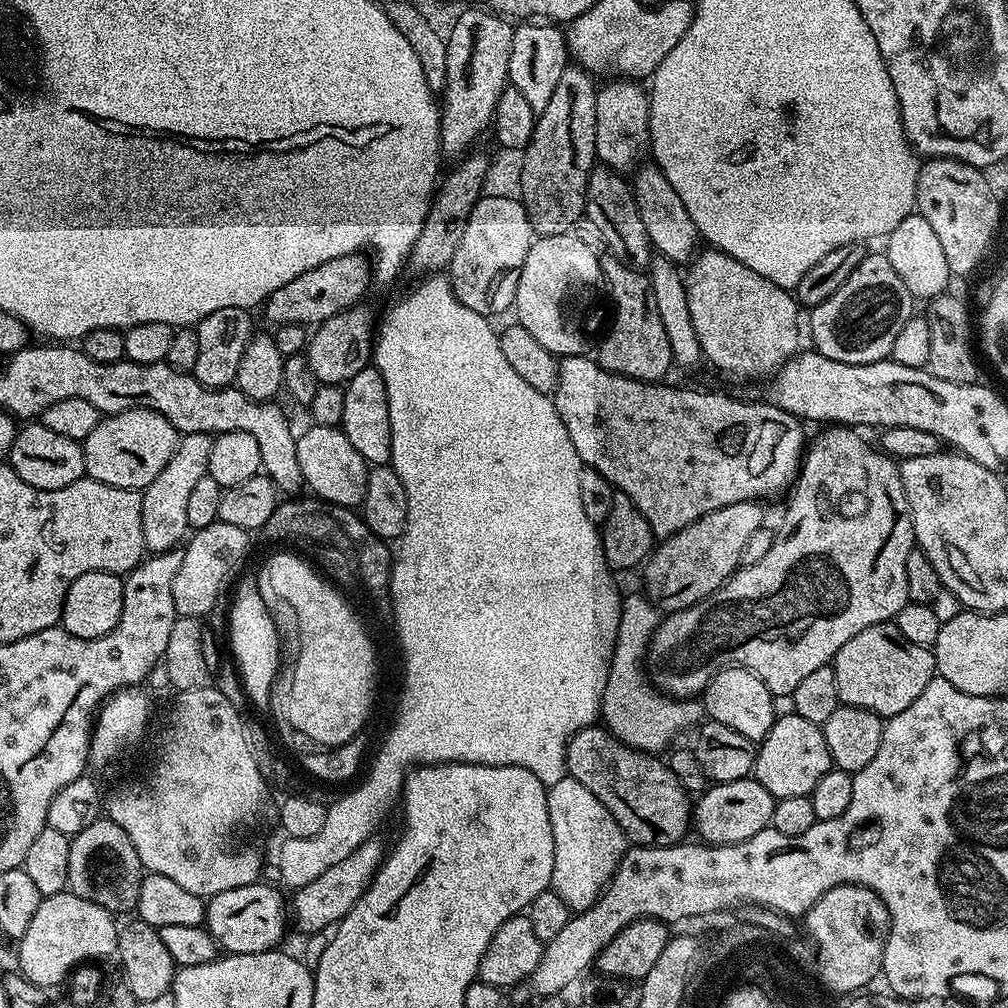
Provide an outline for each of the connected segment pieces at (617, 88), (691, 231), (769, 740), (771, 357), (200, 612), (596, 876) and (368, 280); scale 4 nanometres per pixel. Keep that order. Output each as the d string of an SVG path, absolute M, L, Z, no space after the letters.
M612 78L607 83L609 84L605 88L601 87L596 93L595 159L603 167L624 174L627 173L627 168L635 169L649 155L652 142L648 117L650 96L643 83L631 78Z
M648 162L637 167L634 175L636 177L631 177L630 180L632 193L636 199L638 214L642 214L642 226L646 226L648 243L659 255L672 260L677 266L687 265L697 255L698 233L690 214L686 214L686 206L682 206L682 198L678 198L674 186L666 182L666 174L662 174L655 163Z
M795 714L787 715L777 715L772 729L764 740L759 741L756 750L754 779L766 786L768 793L776 800L811 796L814 786L818 786L818 778L834 767L823 727L806 722L806 718Z
M709 247L707 251L701 251L686 272L690 319L694 321L694 330L698 330L704 360L736 380L767 381L780 371L787 360L801 351L801 305L789 289L774 286L774 282L770 282L770 278L762 278L762 274L754 274L754 270L750 270L750 266L742 266L738 258L730 258L714 247Z
M217 520L205 528L197 528L187 537L183 545L182 566L174 578L172 593L177 616L207 617L208 611L221 598L232 571L240 564L240 559L248 552L249 529L230 526Z
M565 774L562 782L547 785L547 790L550 830L554 834L551 891L558 893L569 909L587 910L608 887L608 881L620 865L626 851L626 837L610 810L573 776Z
M364 252L344 254L342 258L330 258L330 262L322 262L322 266L314 266L314 270L306 270L306 274L298 274L298 278L294 278L294 282L286 282L286 286L273 288L262 305L262 311L276 326L319 326L342 314L347 308L357 307L373 282L374 264Z

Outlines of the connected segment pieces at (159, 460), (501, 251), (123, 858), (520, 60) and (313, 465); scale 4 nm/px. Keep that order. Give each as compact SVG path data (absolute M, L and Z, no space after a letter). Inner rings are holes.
M131 408L105 415L82 441L87 479L105 480L110 486L142 490L162 474L162 466L170 462L177 439L173 424L148 408Z
M481 196L470 214L470 222L466 222L458 250L454 250L454 258L446 269L458 302L489 318L496 318L507 308L509 311L515 305L518 274L522 262L526 262L533 239L527 210L517 197Z
M101 818L86 830L68 841L70 846L70 862L68 863L68 888L76 895L107 908L113 914L135 909L142 865L138 858L138 850L134 850L134 842L122 830L122 826L113 820Z
M520 22L513 27L510 46L508 83L530 102L530 110L537 114L546 110L562 72L570 65L570 53L565 33L552 22ZM520 24L520 25L519 25Z
M313 424L302 437L296 438L296 461L300 467L301 481L306 485L313 497L337 504L343 508L355 509L363 505L366 494L366 478L370 467L368 461L350 446L350 438L346 438L343 427L318 426Z

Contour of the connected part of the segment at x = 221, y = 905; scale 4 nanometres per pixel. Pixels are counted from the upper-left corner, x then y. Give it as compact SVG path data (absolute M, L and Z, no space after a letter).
M265 882L238 886L234 890L222 890L207 901L204 924L217 945L228 954L254 954L275 949L284 936L286 924L286 900L276 888Z

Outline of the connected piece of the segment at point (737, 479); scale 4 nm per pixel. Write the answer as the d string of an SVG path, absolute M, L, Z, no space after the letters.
M587 355L582 356L565 356L559 361L560 373L558 374L558 382L556 383L556 391L554 393L554 403L558 414L562 418L562 426L566 426L566 434L570 434L570 442L574 442L574 450L578 450L580 455L581 465L592 468L598 474L602 474L602 478L606 478L610 481L613 488L617 493L626 498L630 498L630 502L634 502L634 506L638 506L638 510L642 514L642 518L646 518L646 522L650 526L653 537L667 538L674 535L678 530L682 530L686 526L690 526L698 518L702 518L706 514L710 514L714 510L722 510L726 506L734 506L734 502L742 502L743 500L754 500L757 502L763 501L763 496L772 496L775 492L787 493L789 489L795 485L796 478L800 474L800 465L806 455L806 443L804 444L804 428L805 425L801 423L797 417L791 416L786 410L782 410L778 405L771 402L765 402L765 404L747 404L744 400L735 400L732 396L727 396L724 392L699 392L696 388L675 388L674 385L668 384L669 382L649 382L647 380L635 380L634 378L626 378L625 376L619 376L614 374L610 370L606 370L595 359L589 358Z

